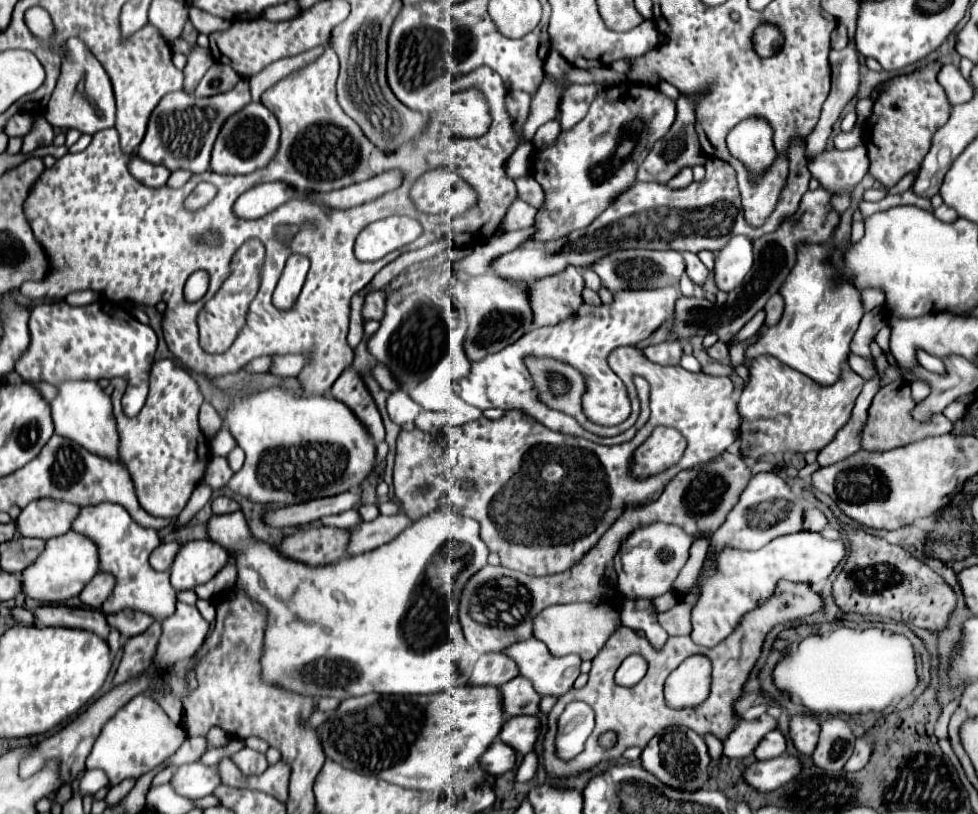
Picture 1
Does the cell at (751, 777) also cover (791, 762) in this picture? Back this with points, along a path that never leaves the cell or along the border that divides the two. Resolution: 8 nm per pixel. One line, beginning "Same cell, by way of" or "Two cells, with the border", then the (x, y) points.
Same cell, by way of (773, 779)

